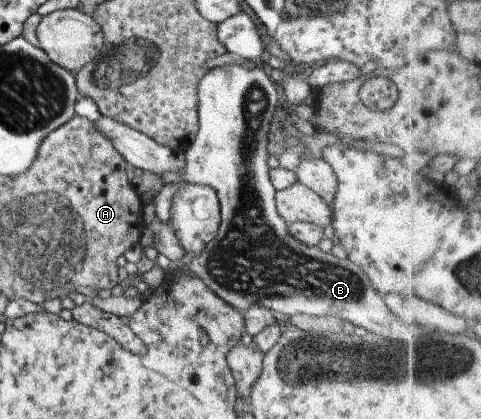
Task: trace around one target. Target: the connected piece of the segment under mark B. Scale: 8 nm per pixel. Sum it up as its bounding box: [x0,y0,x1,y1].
[183,63,437,343]

